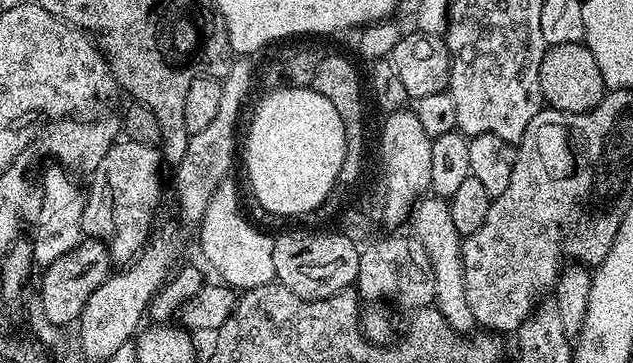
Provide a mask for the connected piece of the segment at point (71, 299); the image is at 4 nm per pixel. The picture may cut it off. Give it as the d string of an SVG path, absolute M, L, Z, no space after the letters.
M85 236L82 237L80 244L71 248L71 252L63 252L63 256L59 256L59 260L44 267L40 273L39 293L43 302L44 315L53 326L62 328L68 322L76 323L80 319L83 304L87 304L91 292L95 292L95 288L99 284L103 284L109 279L111 273L109 250L98 238Z

